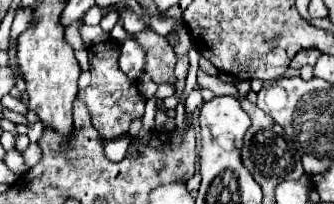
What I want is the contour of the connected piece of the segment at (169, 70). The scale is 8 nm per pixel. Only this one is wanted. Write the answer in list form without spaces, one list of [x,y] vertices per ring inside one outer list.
[[[145,28],[143,32],[133,36],[147,52],[147,62],[145,62],[145,72],[151,74],[151,78],[155,78],[157,84],[171,84],[175,86],[175,62],[177,56],[173,52],[173,48],[169,46],[169,42],[153,32],[151,28]]]

